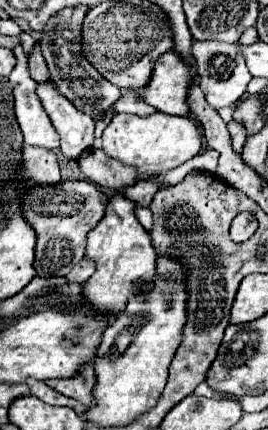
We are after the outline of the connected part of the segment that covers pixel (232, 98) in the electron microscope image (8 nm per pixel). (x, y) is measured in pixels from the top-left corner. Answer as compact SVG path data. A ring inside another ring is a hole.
M204 40L204 42L194 42L190 52L192 52L192 56L196 60L196 66L198 66L200 88L206 96L206 102L216 110L236 104L242 98L242 94L246 92L248 82L252 80L240 48L236 44L228 44L228 42Z

